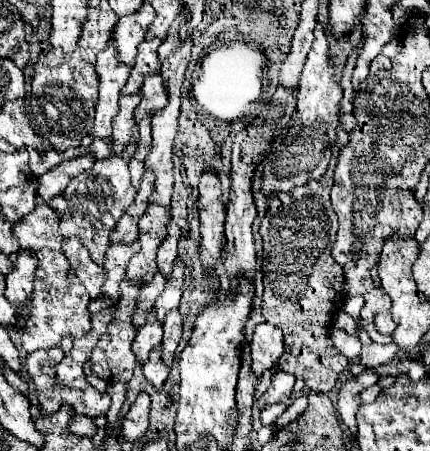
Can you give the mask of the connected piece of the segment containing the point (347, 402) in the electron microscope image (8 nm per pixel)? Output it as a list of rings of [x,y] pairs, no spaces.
[[[368,371],[368,373],[362,373],[358,377],[352,377],[348,379],[340,393],[338,393],[338,411],[340,411],[340,419],[344,421],[344,425],[354,433],[356,431],[356,411],[358,407],[362,405],[360,401],[360,393],[368,387],[372,387],[374,383],[378,381],[378,373],[374,371]]]

